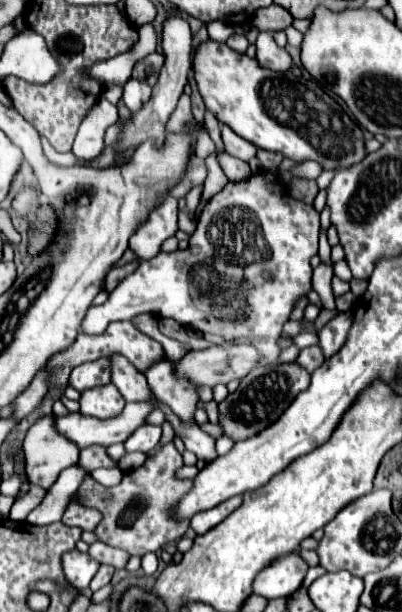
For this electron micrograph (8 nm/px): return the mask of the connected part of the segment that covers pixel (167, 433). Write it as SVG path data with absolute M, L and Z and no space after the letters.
M164 421L164 423L162 424L161 440L154 449L152 449L148 453L146 453L147 458L154 456L165 444L167 444L171 440L173 440L174 436L175 436L175 434L174 434L174 430L173 430L172 426L169 424L169 422Z

